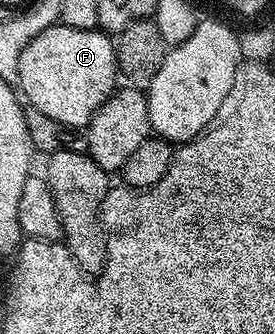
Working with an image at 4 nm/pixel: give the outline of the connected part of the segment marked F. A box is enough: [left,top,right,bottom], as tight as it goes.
[17,24,121,128]

